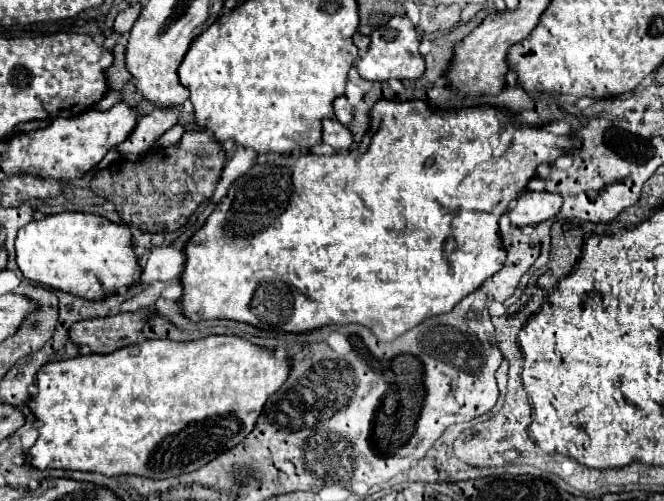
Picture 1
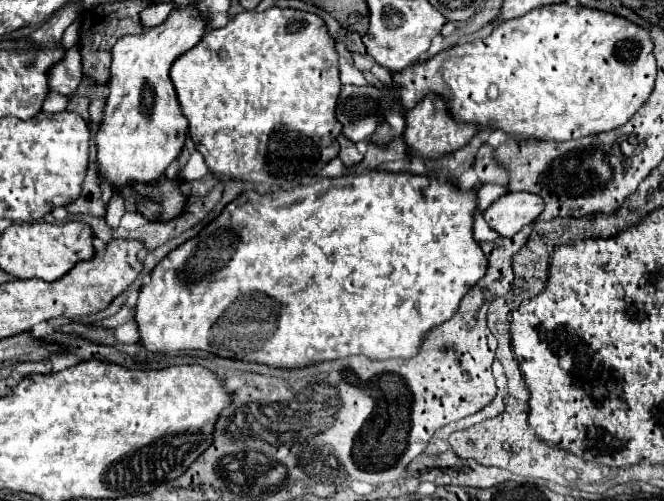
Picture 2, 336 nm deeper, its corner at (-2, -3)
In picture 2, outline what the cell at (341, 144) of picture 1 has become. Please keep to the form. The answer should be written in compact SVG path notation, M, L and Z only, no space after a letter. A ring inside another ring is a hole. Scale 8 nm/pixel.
M340 135L338 137L338 143L340 143L340 155L338 157L342 159L342 163L346 167L354 167L354 165L358 165L362 161L362 155L358 153L356 145L350 139L346 139L344 135Z

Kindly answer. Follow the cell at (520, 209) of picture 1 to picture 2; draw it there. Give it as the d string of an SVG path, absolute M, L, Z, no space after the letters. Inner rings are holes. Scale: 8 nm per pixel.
M506 193L482 211L486 223L502 237L512 237L522 227L530 225L544 209L544 201L534 193Z

